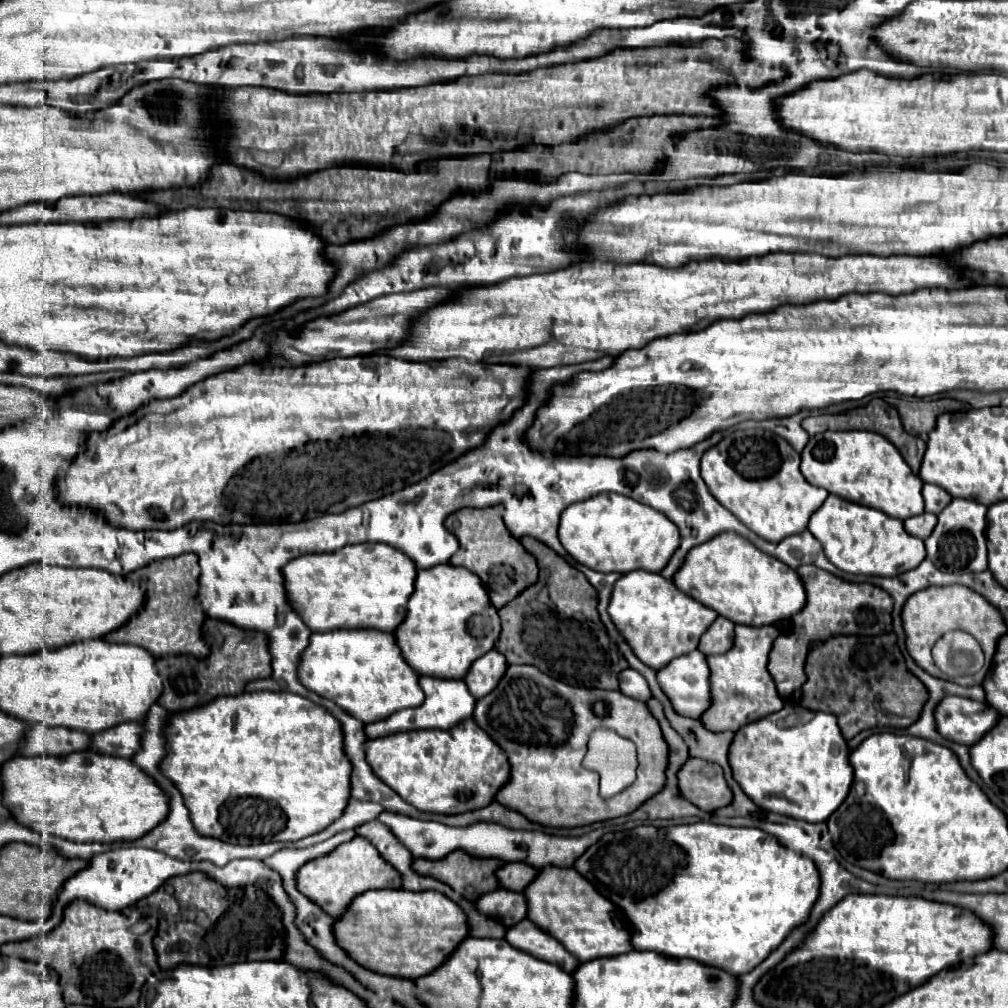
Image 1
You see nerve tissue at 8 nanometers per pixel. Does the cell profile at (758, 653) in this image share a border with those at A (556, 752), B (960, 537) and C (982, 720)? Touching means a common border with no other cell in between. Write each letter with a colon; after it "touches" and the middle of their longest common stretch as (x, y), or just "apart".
A: apart
B: apart
C: apart

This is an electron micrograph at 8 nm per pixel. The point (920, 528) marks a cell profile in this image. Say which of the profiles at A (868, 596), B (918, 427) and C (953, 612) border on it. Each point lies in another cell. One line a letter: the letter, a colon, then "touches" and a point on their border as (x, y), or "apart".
A: apart
B: apart
C: apart

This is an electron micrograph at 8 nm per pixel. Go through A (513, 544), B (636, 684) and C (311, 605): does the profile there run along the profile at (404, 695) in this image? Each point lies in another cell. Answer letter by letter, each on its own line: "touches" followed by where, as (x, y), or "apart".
A: apart
B: apart
C: touches (354, 628)

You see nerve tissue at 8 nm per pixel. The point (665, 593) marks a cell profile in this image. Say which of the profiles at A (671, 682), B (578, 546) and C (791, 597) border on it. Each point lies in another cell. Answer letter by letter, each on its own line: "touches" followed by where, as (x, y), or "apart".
A: touches (675, 658)
B: touches (641, 569)
C: touches (693, 598)

